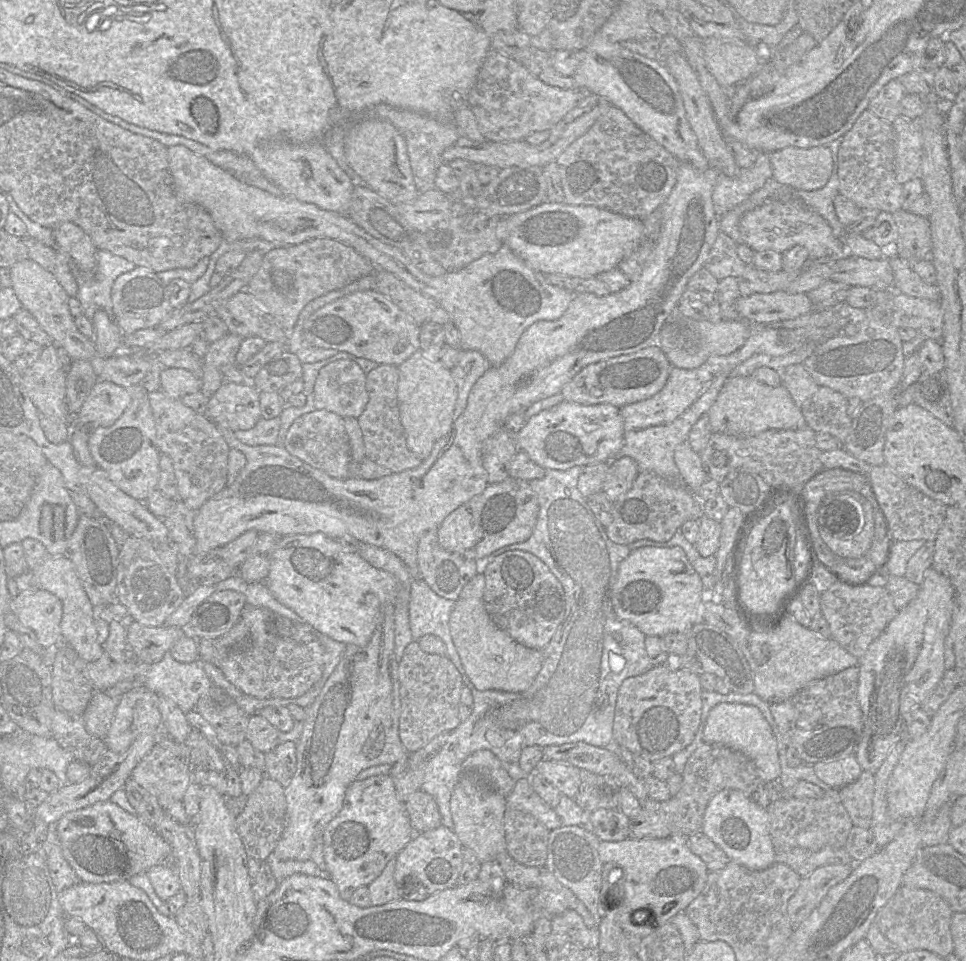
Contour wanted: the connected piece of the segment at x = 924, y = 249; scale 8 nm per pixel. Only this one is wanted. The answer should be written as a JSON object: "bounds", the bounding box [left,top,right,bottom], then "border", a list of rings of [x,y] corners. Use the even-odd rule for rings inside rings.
{"bounds":[893,209,932,267],"border":[[[899,209],[893,213],[898,236],[893,245],[893,254],[907,261],[912,267],[915,263],[930,259],[932,241],[929,218]]]}

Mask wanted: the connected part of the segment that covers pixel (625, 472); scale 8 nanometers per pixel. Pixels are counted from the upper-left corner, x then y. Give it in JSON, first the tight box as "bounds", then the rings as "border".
{"bounds":[602,457,639,503],"border":[[[630,457],[613,459],[609,464],[602,492],[615,503],[631,489],[639,474],[639,468],[636,461]]]}

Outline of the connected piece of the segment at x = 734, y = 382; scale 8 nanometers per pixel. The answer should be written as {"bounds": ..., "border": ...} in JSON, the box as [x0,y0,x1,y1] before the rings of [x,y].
{"bounds":[708,375,806,437],"border":[[[751,375],[729,377],[708,414],[712,432],[736,437],[749,437],[770,429],[796,430],[806,426],[801,407],[795,404],[789,391],[782,384],[775,387],[769,386],[754,379]]]}

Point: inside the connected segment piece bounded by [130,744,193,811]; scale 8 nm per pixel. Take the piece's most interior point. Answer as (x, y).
(165, 776)

